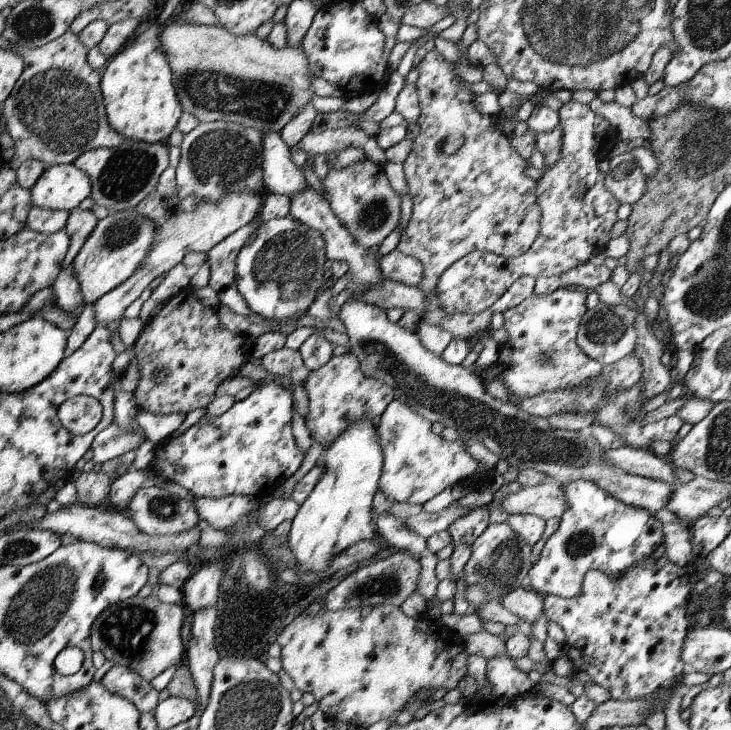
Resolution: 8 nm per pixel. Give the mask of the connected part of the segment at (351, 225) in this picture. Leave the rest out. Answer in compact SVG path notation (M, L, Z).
M371 160L355 162L341 170L329 170L321 180L321 186L337 222L349 230L355 244L363 244L365 248L371 248L373 244L381 246L385 236L399 224L401 196L389 186L383 166L377 166Z

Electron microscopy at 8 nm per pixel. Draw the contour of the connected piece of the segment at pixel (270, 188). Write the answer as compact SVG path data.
M263 132L261 148L263 188L267 194L281 194L291 200L297 192L307 188L307 182L291 160L291 150L281 140L279 132Z

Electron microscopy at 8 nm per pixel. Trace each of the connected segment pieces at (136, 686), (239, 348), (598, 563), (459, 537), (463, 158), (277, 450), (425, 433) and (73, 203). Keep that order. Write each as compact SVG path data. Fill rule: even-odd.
M111 666L103 678L101 678L101 684L105 690L109 690L111 694L117 694L125 700L129 700L141 714L147 714L147 712L153 712L155 706L159 704L157 702L157 694L149 682L145 682L135 670L127 668L127 666Z
M185 286L143 326L141 336L133 344L141 374L133 396L141 412L167 416L209 406L215 400L215 388L225 378L235 376L247 362L245 334L229 332L219 322L215 310L217 308L201 306L193 290ZM155 368L167 370L165 384L153 384L151 374Z
M569 482L563 490L567 496L567 510L561 516L559 530L551 534L539 560L529 568L527 588L547 596L573 598L581 592L581 580L587 570L601 570L607 578L617 578L629 566L635 566L635 562L663 550L663 524L649 512L617 502L593 482Z
M481 506L483 510L477 510L477 514L463 514L463 518L455 518L451 526L447 526L447 534L451 534L451 548L455 546L469 546L479 540L479 536L487 530L489 510Z
M427 52L417 66L419 78L415 82L419 96L419 134L405 158L403 174L407 194L411 196L411 218L397 242L397 250L405 256L417 258L423 266L423 278L417 290L425 296L427 312L421 322L439 326L451 332L453 340L473 342L477 332L489 330L491 314L519 306L533 294L535 278L519 276L499 300L481 314L445 314L437 306L435 284L443 272L459 258L471 252L491 252L493 256L521 258L541 230L541 208L535 198L535 180L523 174L527 160L519 158L509 146L509 136L497 132L497 118L479 114L473 106L471 92L461 86L451 64L439 52Z
M279 384L257 386L245 400L235 402L219 416L203 416L175 438L159 444L153 466L159 478L173 490L193 498L227 498L249 496L261 502L283 484L303 460L293 430L293 398L291 390Z
M393 400L383 414L377 418L377 438L383 452L381 476L377 480L379 494L387 496L391 502L407 504L425 504L435 498L439 492L453 484L469 482L477 472L477 462L469 452L465 452L463 440L445 442L439 436L431 434L429 420L421 418L407 404Z
M57 164L47 166L29 192L33 208L71 212L91 194L91 182L75 164Z

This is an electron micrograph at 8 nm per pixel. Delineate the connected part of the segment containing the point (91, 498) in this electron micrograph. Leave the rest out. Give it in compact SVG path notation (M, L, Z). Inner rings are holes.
M81 472L81 476L73 482L73 490L77 492L77 504L95 508L101 506L111 490L111 476L105 472Z

